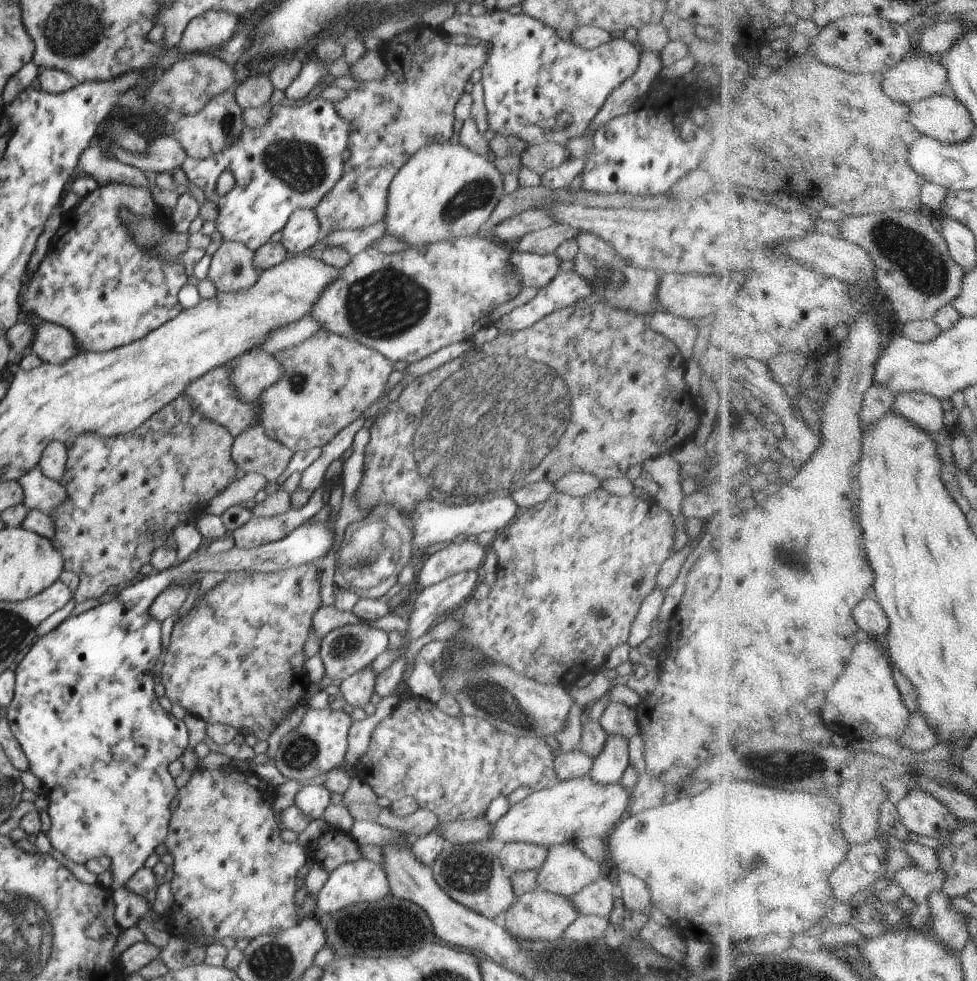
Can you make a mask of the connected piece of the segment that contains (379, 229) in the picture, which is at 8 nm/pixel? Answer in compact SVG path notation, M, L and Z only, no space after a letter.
M384 221L376 223L368 228L344 231L336 230L328 236L322 237L319 242L308 252L313 256L319 256L328 246L343 247L350 256L354 257L358 252L372 248L374 240L386 235Z

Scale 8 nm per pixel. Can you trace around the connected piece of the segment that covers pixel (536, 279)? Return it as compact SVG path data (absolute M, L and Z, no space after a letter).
M513 250L510 254L510 264L514 268L512 272L516 272L516 276L520 278L520 284L537 290L548 287L554 276L559 274L561 262L556 254L539 256L518 250Z

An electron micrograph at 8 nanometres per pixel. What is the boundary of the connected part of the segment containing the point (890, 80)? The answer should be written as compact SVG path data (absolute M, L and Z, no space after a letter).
M914 52L884 76L884 92L904 105L942 95L949 84L949 69L927 55Z

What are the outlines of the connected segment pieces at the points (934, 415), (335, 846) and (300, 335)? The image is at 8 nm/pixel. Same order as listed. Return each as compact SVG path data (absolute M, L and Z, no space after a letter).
M904 392L898 397L893 411L910 418L914 424L933 434L946 427L944 422L948 410L942 401L938 396L926 392Z
M332 826L306 850L328 873L342 864L364 859L360 846L348 834Z
M310 314L302 316L300 320L290 322L288 326L282 326L282 328L270 332L258 351L274 356L276 352L290 350L290 348L302 344L304 340L308 340L310 336L314 336L320 330L320 324Z

